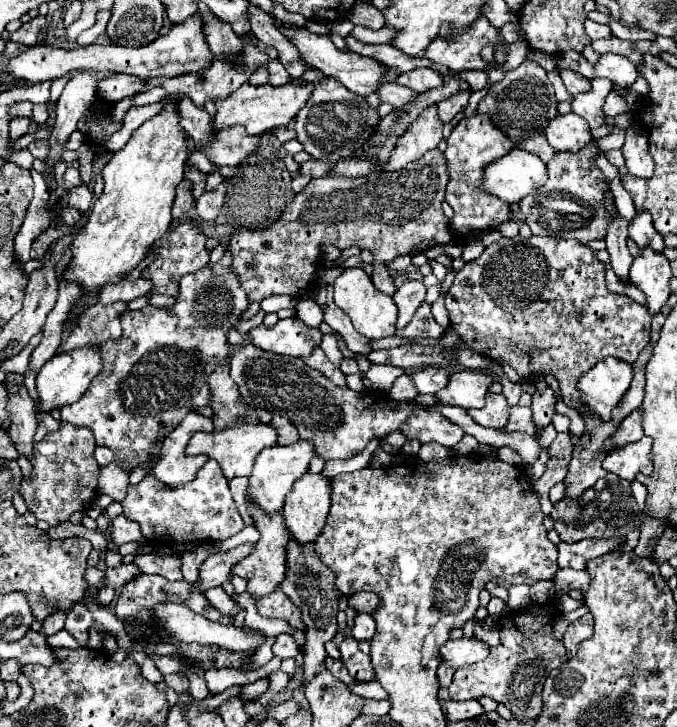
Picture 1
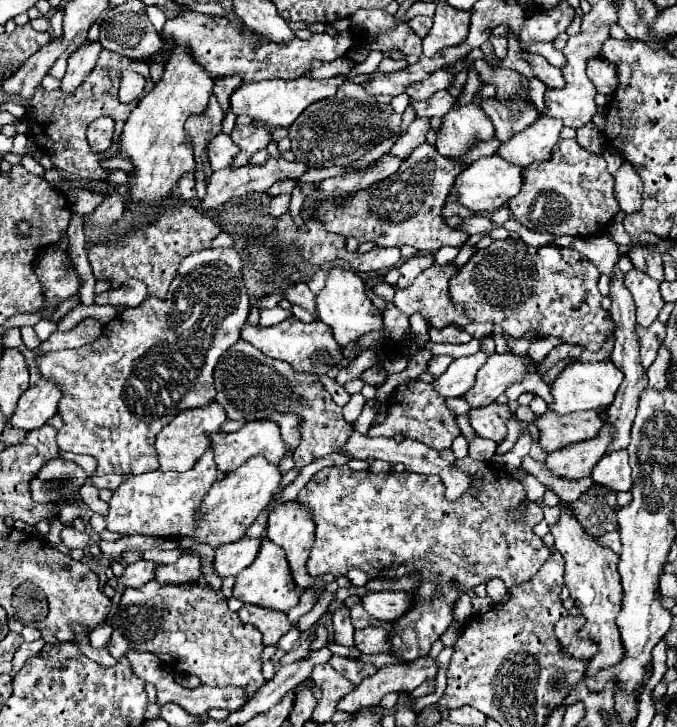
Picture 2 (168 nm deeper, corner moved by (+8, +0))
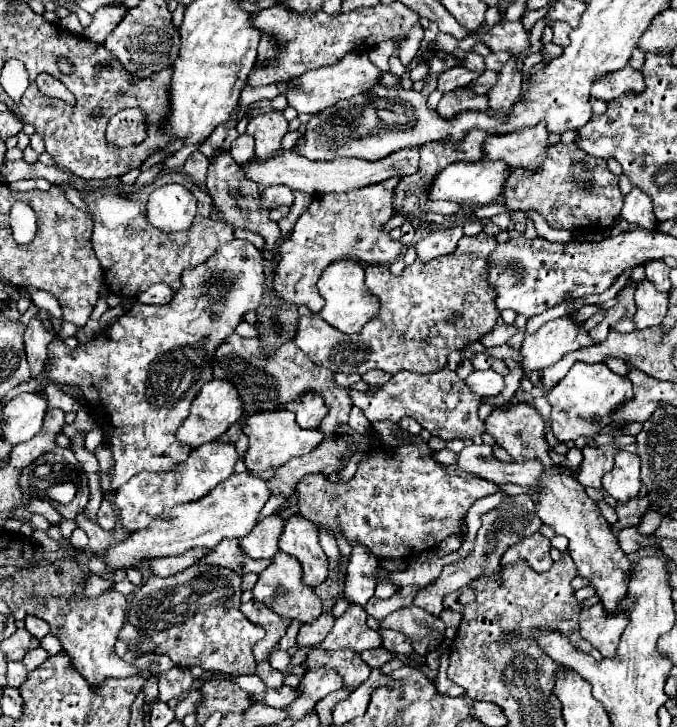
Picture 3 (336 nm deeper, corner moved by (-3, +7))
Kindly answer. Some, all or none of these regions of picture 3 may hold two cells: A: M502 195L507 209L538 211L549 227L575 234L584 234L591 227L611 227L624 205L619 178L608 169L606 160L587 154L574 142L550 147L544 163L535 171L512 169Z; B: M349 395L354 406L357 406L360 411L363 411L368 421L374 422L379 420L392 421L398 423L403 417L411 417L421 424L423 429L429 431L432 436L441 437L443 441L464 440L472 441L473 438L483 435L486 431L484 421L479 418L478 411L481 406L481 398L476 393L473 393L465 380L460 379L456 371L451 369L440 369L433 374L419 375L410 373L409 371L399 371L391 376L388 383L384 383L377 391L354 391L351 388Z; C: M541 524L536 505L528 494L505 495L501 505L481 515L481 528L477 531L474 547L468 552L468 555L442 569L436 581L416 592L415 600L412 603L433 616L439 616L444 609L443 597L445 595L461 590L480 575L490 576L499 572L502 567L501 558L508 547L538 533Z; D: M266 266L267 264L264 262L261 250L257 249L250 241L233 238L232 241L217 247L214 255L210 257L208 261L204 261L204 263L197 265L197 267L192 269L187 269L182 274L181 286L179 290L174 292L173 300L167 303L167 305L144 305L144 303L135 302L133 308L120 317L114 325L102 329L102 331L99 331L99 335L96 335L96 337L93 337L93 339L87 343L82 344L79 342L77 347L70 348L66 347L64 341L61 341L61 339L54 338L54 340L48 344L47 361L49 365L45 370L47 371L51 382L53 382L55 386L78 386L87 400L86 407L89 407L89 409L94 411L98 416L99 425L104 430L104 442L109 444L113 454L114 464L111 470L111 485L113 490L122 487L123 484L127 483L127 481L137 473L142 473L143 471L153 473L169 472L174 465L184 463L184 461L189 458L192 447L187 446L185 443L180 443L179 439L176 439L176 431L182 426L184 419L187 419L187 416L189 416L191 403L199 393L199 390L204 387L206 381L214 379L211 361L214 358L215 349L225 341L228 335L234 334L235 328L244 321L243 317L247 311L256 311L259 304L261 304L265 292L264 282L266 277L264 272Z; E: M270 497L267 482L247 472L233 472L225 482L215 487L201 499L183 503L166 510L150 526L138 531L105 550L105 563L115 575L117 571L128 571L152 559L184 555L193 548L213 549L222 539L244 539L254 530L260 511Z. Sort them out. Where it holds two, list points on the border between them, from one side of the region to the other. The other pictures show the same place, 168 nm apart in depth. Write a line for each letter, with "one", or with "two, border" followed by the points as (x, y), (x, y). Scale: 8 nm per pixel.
A: one
B: one
C: one
D: one
E: one

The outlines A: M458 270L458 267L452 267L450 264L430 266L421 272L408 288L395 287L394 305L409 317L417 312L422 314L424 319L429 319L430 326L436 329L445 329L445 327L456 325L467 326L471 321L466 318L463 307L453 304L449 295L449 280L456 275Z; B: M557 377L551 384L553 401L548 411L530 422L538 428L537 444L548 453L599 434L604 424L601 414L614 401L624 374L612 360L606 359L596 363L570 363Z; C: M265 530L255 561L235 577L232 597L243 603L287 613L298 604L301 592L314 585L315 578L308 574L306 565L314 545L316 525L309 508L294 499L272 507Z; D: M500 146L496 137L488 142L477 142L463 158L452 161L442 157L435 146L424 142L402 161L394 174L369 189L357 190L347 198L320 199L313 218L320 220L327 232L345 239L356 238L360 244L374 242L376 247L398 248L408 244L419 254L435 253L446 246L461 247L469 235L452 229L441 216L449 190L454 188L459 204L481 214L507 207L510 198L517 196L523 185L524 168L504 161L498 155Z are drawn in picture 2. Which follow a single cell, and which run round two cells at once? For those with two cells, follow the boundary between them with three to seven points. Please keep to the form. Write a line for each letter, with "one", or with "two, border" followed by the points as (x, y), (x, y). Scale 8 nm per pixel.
A: one
B: two, border (606, 407), (576, 410), (565, 414), (559, 414), (549, 409)
C: two, border (265, 536), (283, 550), (292, 580), (301, 591)
D: two, border (497, 153), (483, 155), (475, 159), (455, 178), (452, 182), (454, 187)

